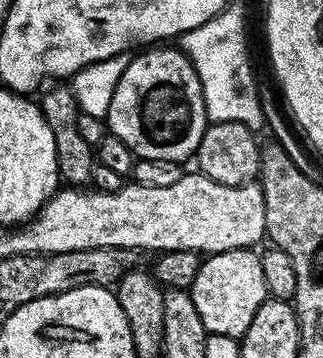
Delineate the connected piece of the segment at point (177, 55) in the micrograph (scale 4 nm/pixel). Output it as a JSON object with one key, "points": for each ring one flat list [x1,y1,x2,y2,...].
{"points":[[154,45,139,50,131,58,128,69,124,69,124,77,120,77,116,93,112,93,105,121,109,134,120,137,120,141,124,141,124,145,128,145,130,152,138,159,185,164,186,158,197,152,200,137,208,126,204,93,192,61,174,45]]}

